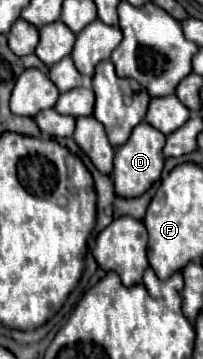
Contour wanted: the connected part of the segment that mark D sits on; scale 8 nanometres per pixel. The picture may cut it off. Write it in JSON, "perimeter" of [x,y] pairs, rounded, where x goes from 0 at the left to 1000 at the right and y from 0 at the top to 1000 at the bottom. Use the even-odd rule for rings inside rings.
{"perimeter":[[[695,340],[655,357],[645,384],[626,390],[626,401],[567,412],[567,468],[557,468],[557,518],[576,529],[576,540],[596,540],[596,552],[675,552],[695,540],[714,540],[754,507],[783,501],[793,474],[803,474],[803,407],[813,407],[813,379],[764,362],[754,351],[734,351],[724,340]]]}

